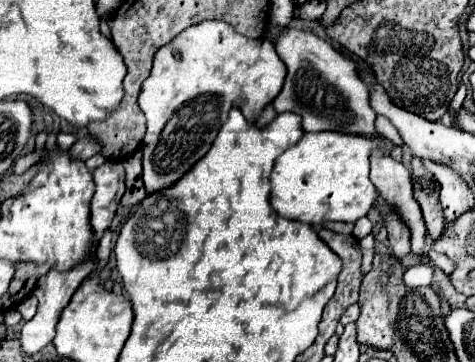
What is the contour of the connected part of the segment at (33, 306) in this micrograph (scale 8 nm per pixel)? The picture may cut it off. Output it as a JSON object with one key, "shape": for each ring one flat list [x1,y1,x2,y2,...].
{"shape":[[32,295,30,299,26,299,26,301,22,301,20,305,18,305,18,311,22,313,22,317,24,317,24,321,28,321,30,317,34,317,36,315,36,309,38,309,38,299]]}

